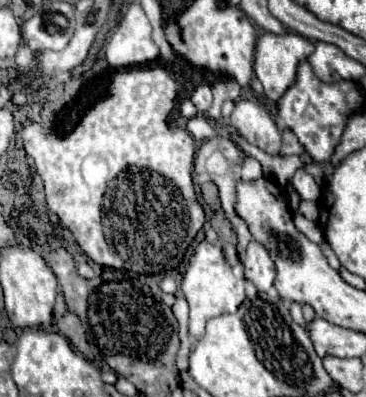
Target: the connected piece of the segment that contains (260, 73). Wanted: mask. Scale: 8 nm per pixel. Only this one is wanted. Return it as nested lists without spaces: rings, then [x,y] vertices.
[[[263,33],[257,39],[257,49],[255,49],[255,75],[257,79],[263,83],[265,89],[265,97],[271,101],[277,101],[287,87],[291,87],[291,83],[295,83],[295,75],[297,75],[297,63],[307,59],[311,55],[311,51],[315,49],[315,45],[301,37],[301,35],[271,35],[271,33]]]

